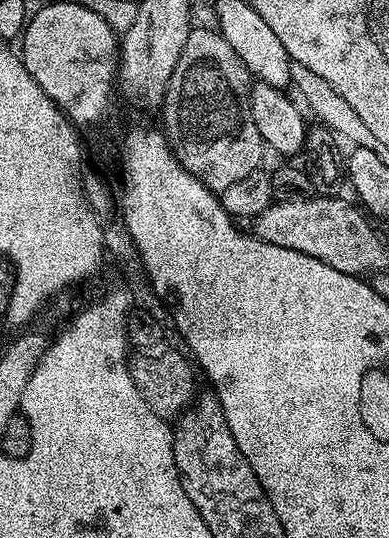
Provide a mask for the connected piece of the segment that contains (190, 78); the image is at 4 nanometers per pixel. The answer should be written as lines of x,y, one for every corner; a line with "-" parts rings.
194,27
187,38
187,46
183,46
183,54
179,54
179,62
175,62
175,70
167,82
165,103
159,109
159,115
165,119
163,131
169,139
175,158
195,178
199,178
213,192
220,194
235,182
247,178
247,174
258,171
262,167
261,155
267,152
261,142
259,129
255,127
255,118
251,118
249,105
249,89
251,77
247,66
231,50
231,46
221,37
220,31
209,28

